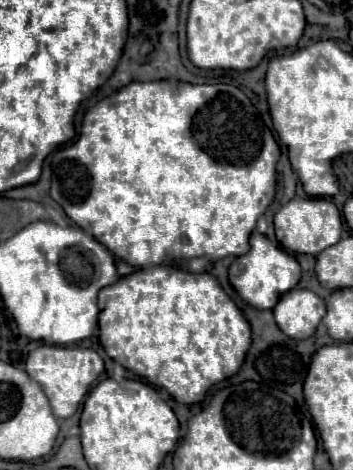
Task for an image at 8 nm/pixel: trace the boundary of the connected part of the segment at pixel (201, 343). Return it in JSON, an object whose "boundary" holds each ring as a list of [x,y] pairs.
{"boundary":[[[152,265],[152,267],[146,267],[146,269],[140,269],[140,271],[134,271],[132,275],[126,275],[122,277],[120,281],[116,281],[114,285],[108,285],[106,289],[100,291],[100,299],[104,299],[104,305],[100,309],[100,343],[106,351],[108,357],[112,357],[116,363],[120,363],[122,367],[134,371],[136,375],[144,377],[152,387],[162,387],[166,389],[178,403],[200,403],[202,397],[206,395],[206,391],[214,385],[214,383],[220,383],[232,375],[238,373],[240,365],[244,363],[244,357],[246,357],[246,351],[250,347],[250,325],[248,321],[244,319],[244,315],[240,313],[240,309],[232,303],[232,299],[222,291],[222,287],[218,285],[218,281],[210,275],[210,273],[188,273],[188,271],[182,271],[182,269],[174,269],[174,267],[168,267],[168,265]]]}

